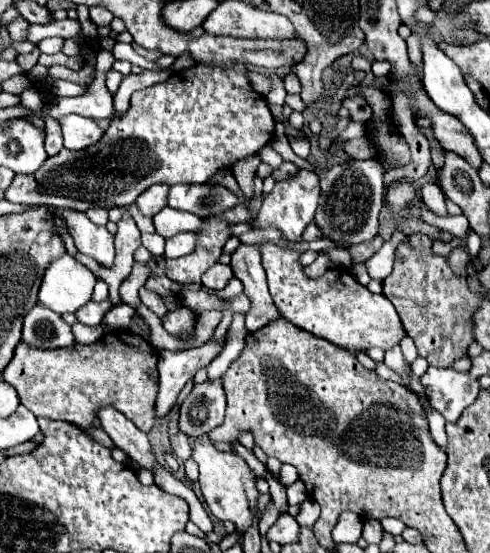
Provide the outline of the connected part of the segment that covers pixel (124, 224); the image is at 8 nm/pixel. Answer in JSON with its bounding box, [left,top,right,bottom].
[75,207,140,305]

